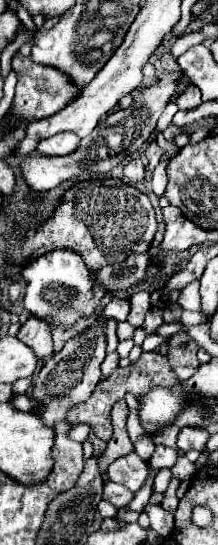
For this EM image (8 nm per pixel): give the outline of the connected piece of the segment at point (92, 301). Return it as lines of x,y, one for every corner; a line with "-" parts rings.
54,250
36,258
22,268
26,280
24,310
50,326
74,326
80,318
90,318
98,312
102,298
108,294
106,288
94,278
92,270
72,250

